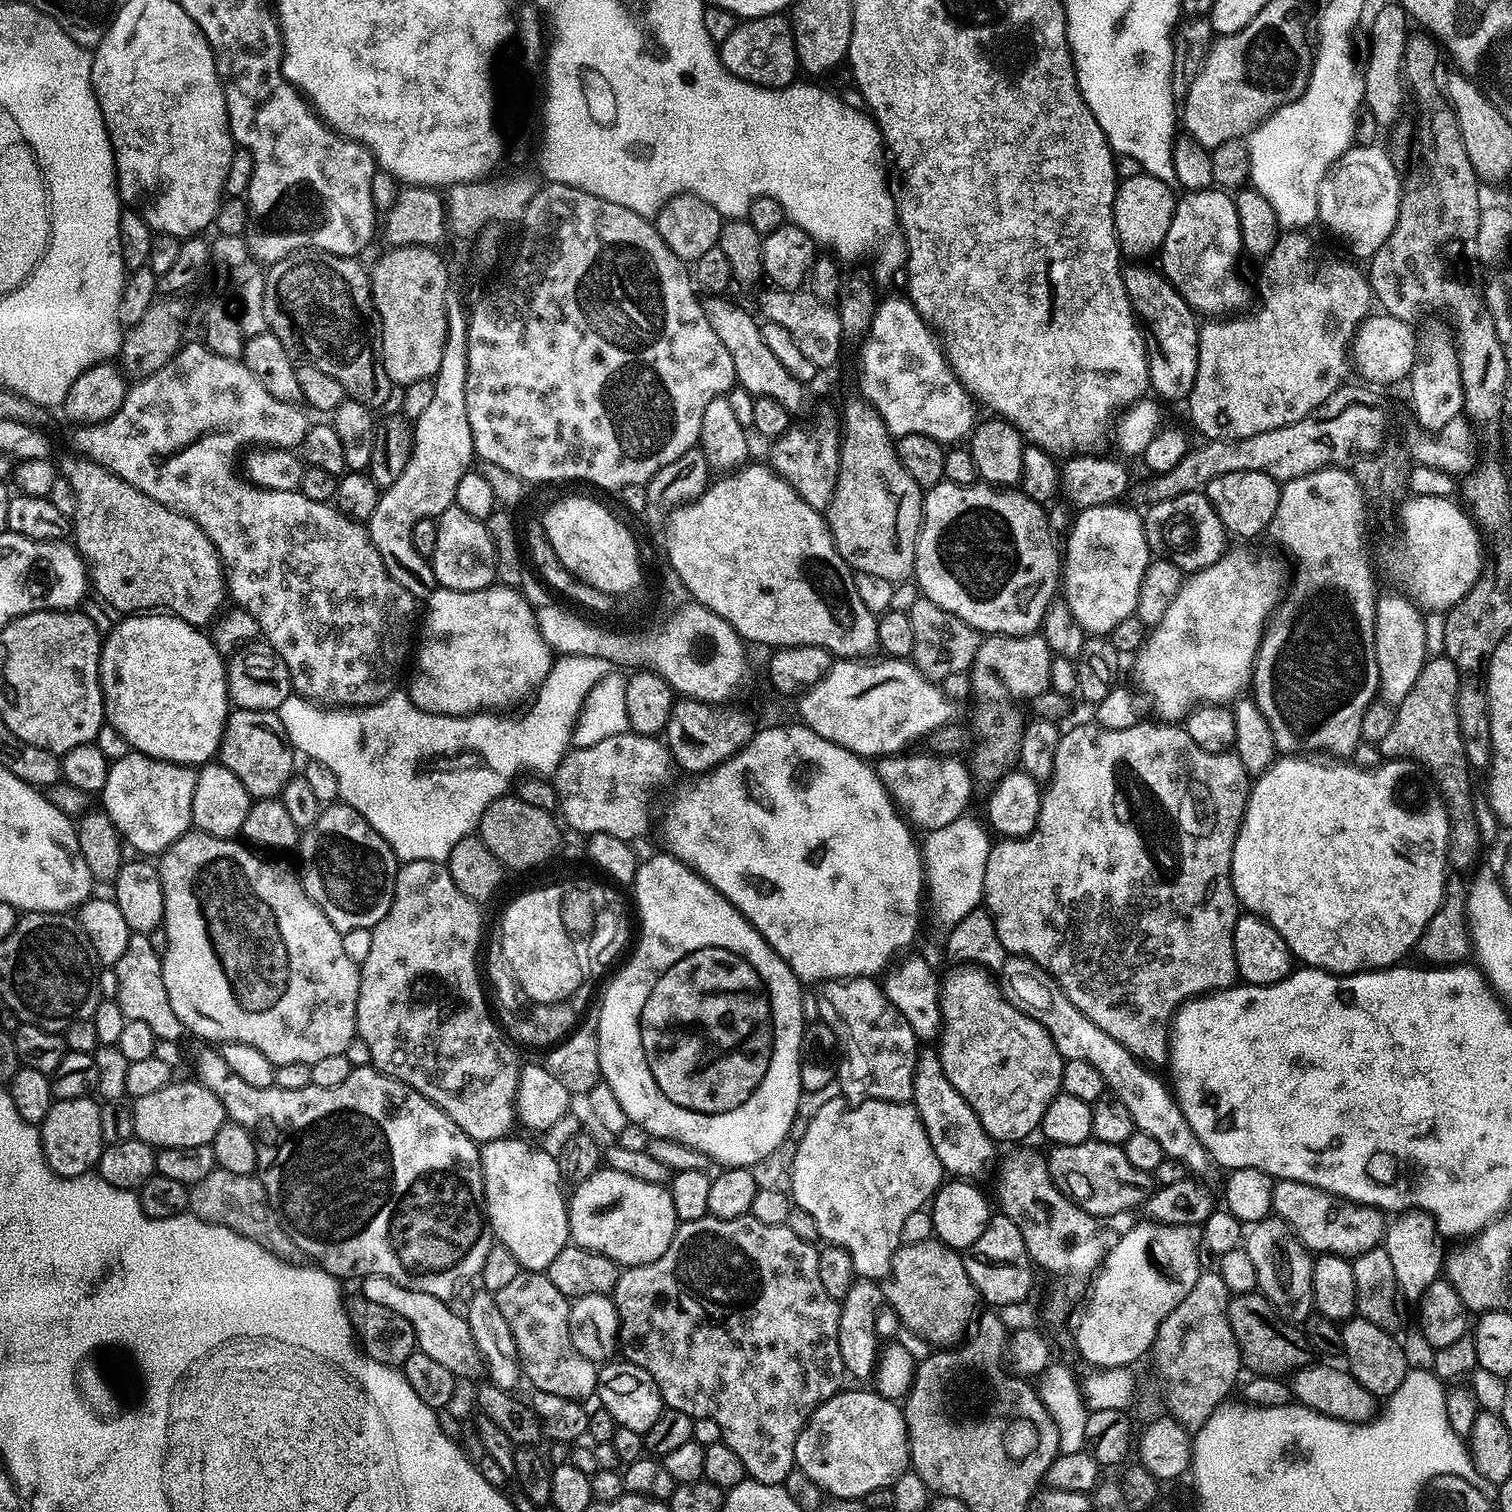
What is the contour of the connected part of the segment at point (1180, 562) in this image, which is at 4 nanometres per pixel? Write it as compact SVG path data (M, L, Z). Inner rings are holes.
M1203 491L1178 494L1168 500L1157 499L1154 504L1149 512L1143 513L1148 551L1153 557L1174 562L1181 572L1191 574L1214 566L1226 555L1224 523Z

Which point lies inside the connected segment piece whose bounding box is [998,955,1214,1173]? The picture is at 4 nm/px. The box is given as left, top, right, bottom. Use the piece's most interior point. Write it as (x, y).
(1034, 992)

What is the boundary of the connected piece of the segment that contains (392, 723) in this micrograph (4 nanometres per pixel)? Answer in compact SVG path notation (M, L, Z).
M560 656L553 659L548 676L535 689L534 695L536 694L536 697L533 698L532 705L521 716L499 716L502 714L496 710L481 710L468 716L442 716L438 712L427 712L414 706L414 702L404 690L394 691L382 702L370 704L367 708L336 706L330 710L333 712L327 712L326 709L328 708L323 703L293 694L286 698L286 702L282 702L278 711L280 721L293 749L301 757L304 755L304 758L308 760L322 762L322 766L327 766L334 773L334 778L338 778L339 799L354 810L358 810L358 814L362 814L362 818L366 818L366 822L370 822L370 826L374 826L374 830L378 830L378 834L382 834L385 842L395 850L397 861L438 860L444 862L447 861L450 850L454 850L454 846L462 838L471 836L477 831L480 819L488 804L505 795L517 783L521 774L535 774L540 778L548 778L555 773L556 768L559 767L570 751L572 731L580 723L580 711L586 702L586 696L594 690L594 686L598 686L598 682L602 682L604 678L609 676L613 668L613 664L606 658L594 658L593 656Z

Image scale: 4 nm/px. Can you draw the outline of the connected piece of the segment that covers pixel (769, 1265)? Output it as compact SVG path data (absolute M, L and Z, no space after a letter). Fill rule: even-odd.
M751 1214L729 1220L707 1215L694 1222L681 1223L662 1258L637 1268L625 1267L616 1283L614 1299L620 1319L619 1355L624 1355L621 1357L629 1364L642 1366L642 1370L654 1378L667 1407L682 1410L682 1414L695 1419L713 1419L721 1427L722 1442L742 1458L744 1471L751 1479L783 1485L784 1479L796 1468L796 1443L805 1422L819 1404L841 1391L846 1381L842 1354L838 1350L840 1304L826 1294L818 1278L817 1249L797 1238L787 1224L766 1226L766 1222L758 1222Z

